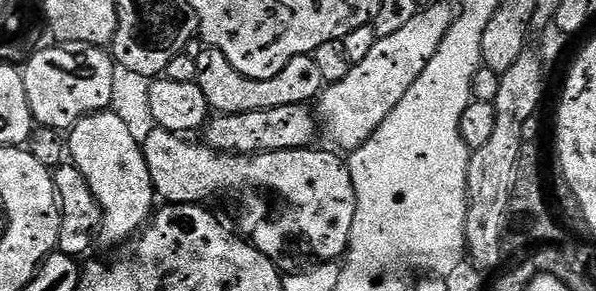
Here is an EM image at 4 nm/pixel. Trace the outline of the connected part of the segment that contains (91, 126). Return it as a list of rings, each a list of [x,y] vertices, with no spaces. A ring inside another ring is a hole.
[[[114,110],[100,111],[94,115],[83,117],[67,132],[67,155],[72,166],[83,173],[87,185],[95,193],[95,197],[101,206],[101,229],[99,232],[100,242],[113,247],[116,243],[128,244],[148,224],[154,210],[155,192],[151,173],[147,169],[145,152],[142,144],[132,136],[128,128],[129,119],[124,115],[118,115]]]

